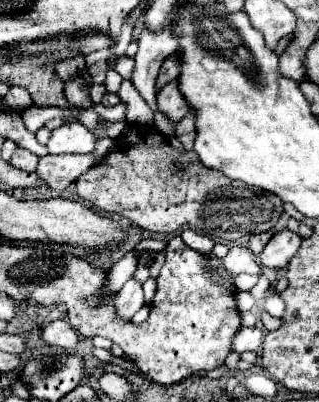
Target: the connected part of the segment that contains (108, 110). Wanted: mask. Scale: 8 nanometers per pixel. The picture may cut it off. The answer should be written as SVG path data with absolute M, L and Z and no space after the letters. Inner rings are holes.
M119 102L117 106L103 106L103 104L97 104L97 108L93 108L97 114L101 114L105 120L125 120L125 104Z

